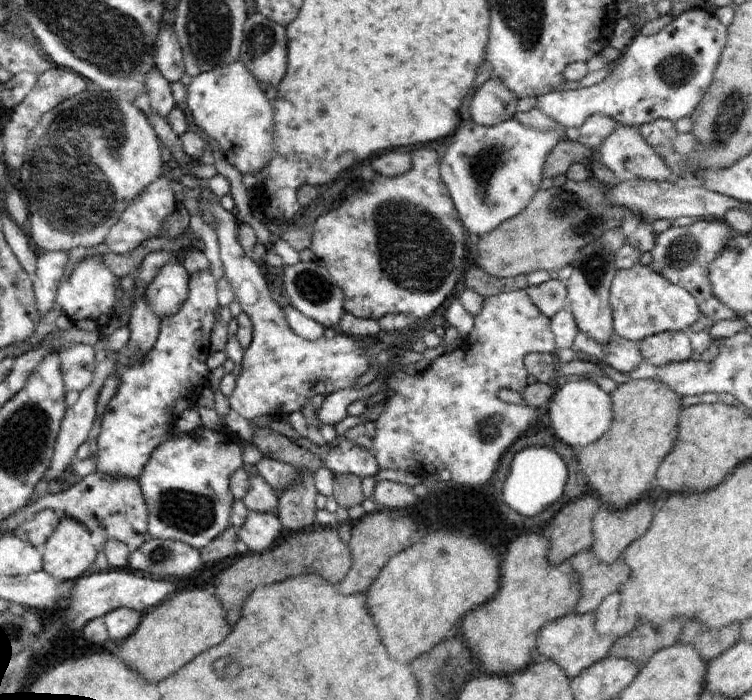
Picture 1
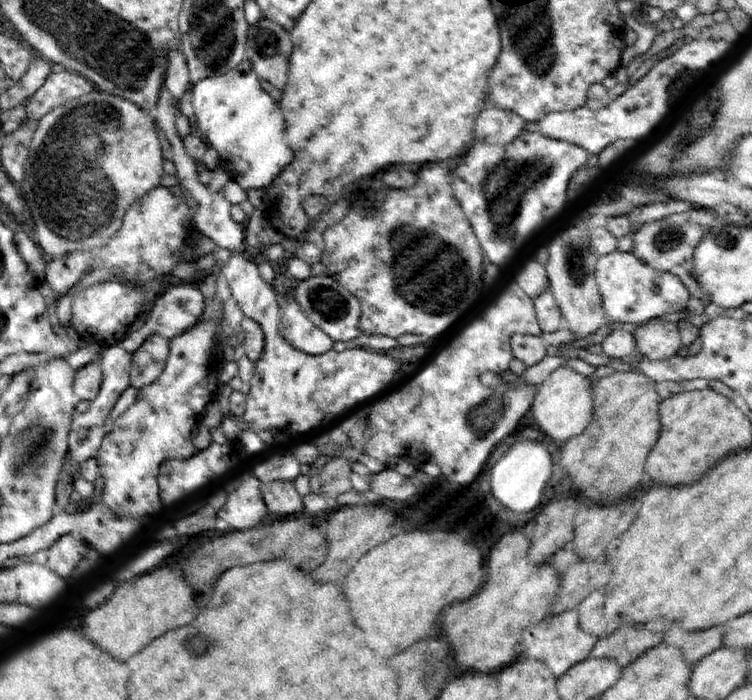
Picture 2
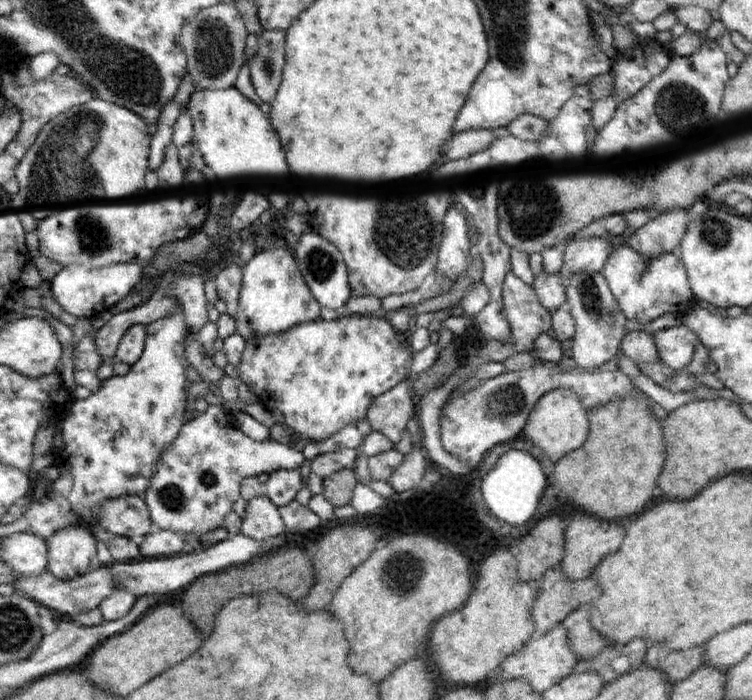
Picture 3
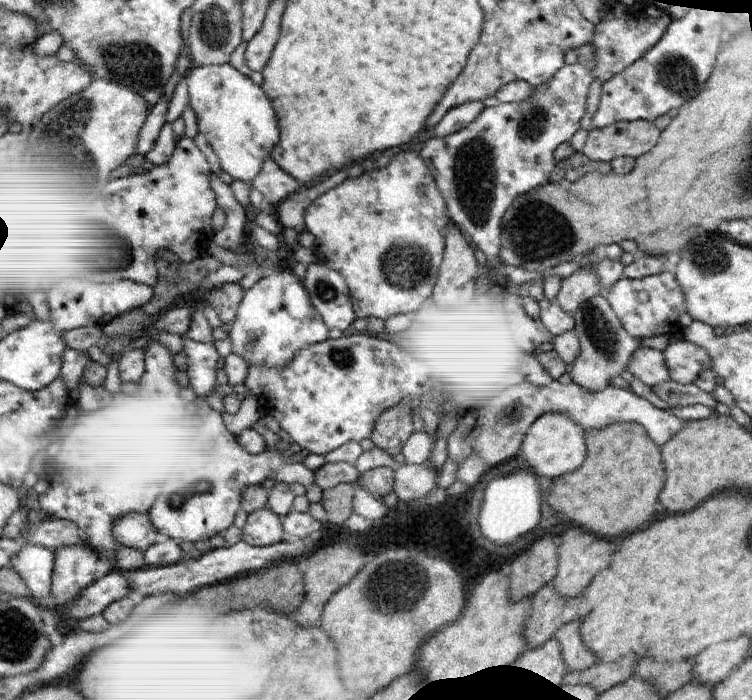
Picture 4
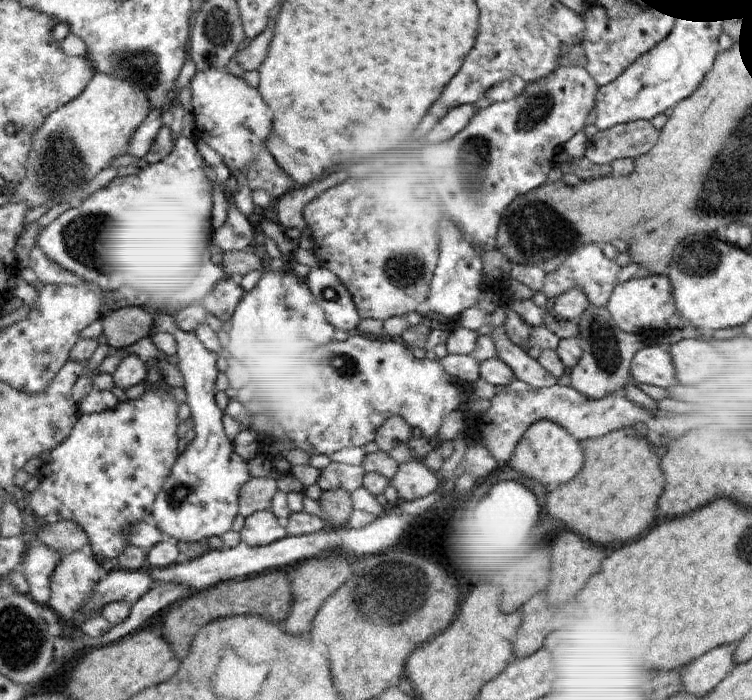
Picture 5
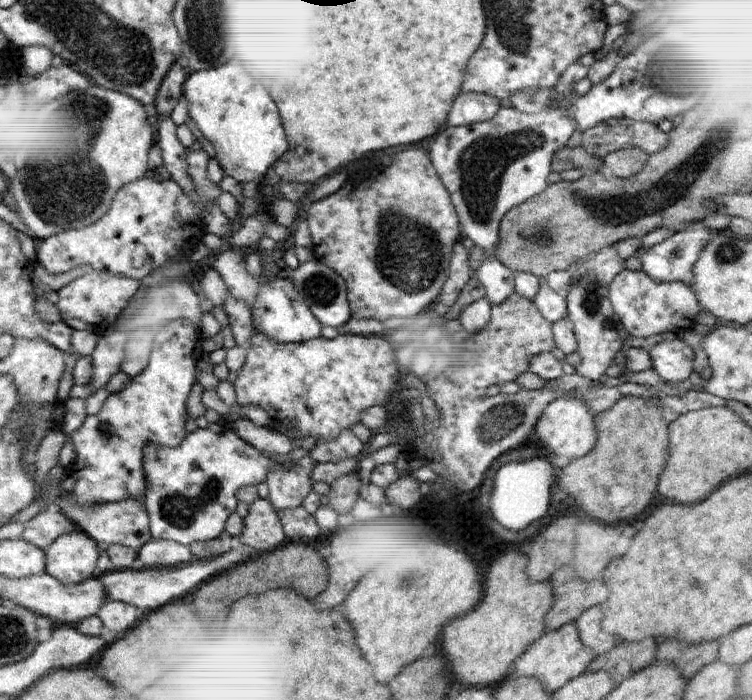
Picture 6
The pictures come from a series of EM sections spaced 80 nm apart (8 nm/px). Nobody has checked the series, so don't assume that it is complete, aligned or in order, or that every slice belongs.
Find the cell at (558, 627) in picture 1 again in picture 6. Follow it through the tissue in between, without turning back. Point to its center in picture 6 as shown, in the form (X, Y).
(560, 656)

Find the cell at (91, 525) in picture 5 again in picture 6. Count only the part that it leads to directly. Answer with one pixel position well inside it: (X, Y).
(110, 448)

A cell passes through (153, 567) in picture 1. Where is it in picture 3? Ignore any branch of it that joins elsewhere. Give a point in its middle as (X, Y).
(163, 544)

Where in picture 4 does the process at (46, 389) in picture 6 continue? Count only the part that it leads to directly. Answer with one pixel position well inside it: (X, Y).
(32, 358)

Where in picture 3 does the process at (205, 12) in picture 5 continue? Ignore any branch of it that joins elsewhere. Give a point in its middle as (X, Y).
(215, 41)

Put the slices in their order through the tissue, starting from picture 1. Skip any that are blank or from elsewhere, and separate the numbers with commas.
1, 2, 6, 3, 4, 5

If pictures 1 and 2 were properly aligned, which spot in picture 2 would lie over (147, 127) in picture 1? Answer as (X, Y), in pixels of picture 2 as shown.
(152, 134)

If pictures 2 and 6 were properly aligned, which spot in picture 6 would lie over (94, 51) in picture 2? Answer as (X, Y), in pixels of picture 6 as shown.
(91, 47)

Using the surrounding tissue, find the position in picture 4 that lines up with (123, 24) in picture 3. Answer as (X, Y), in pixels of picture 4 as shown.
(121, 11)

